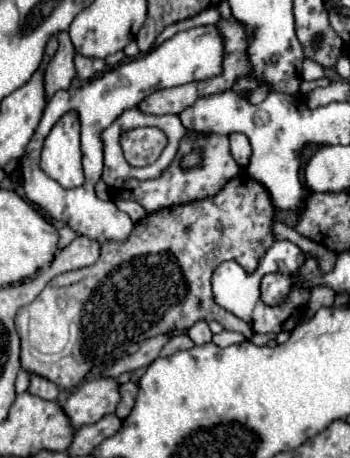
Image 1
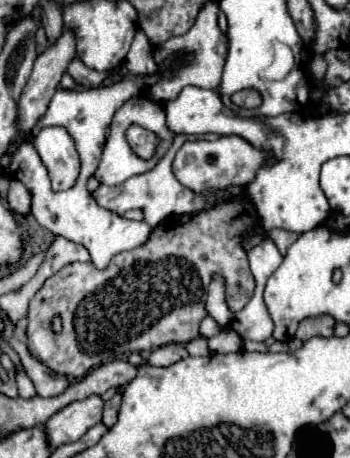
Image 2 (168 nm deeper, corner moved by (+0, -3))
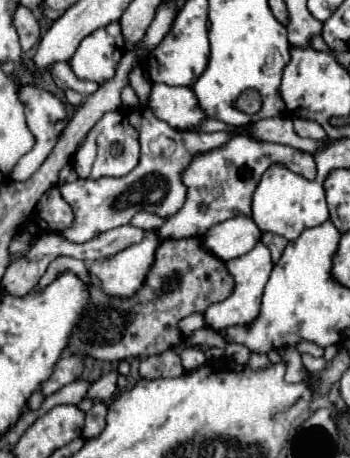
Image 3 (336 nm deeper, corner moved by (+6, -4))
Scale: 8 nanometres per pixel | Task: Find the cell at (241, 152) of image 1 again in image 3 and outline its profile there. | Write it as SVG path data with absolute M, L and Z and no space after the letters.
M244 135L230 139L220 149L214 149L206 155L198 155L182 175L182 181L188 187L186 203L176 215L166 219L166 223L158 229L158 237L160 239L166 239L166 237L200 237L212 225L222 223L230 217L236 217L236 215L250 217L252 193L258 187L262 173L272 163L282 163L290 171L302 175L304 179L316 177L316 161L310 153L298 151L294 147L288 147L288 145L254 141L254 139L244 137Z

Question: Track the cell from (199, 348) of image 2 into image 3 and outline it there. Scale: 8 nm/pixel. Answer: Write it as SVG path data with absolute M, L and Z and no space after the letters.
M184 347L182 353L182 365L184 365L184 371L190 371L190 369L198 369L198 365L204 365L206 363L206 357L202 353L200 347Z

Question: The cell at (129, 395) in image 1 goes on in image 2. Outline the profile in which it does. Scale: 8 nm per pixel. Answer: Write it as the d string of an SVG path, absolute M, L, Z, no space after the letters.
M116 392L116 394L106 402L106 406L104 406L104 420L102 420L102 422L104 422L108 428L116 424L118 412L120 412L120 404L122 404L122 394L120 394L120 392Z

